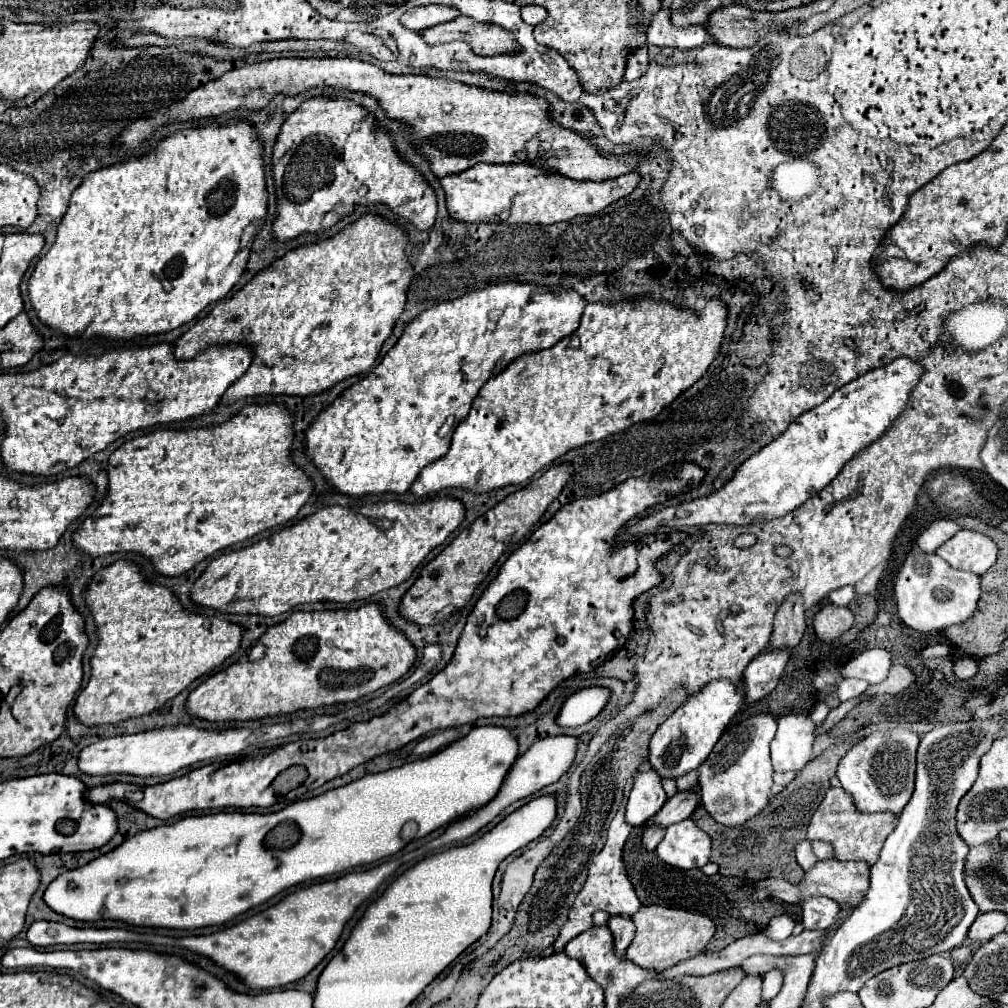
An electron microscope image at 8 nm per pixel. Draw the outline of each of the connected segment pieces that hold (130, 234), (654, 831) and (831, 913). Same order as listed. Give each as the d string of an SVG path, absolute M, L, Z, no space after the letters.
M235 121L235 123L227 123L227 125L207 125L207 127L203 127L203 129L201 129L201 127L199 127L199 129L183 129L183 131L175 133L175 135L167 137L165 141L161 141L161 143L155 147L155 151L147 153L145 157L129 157L127 161L115 163L115 165L111 165L111 167L105 167L105 169L99 169L99 171L93 171L93 173L87 175L87 179L85 179L85 181L75 189L75 193L71 195L69 209L67 209L67 213L63 215L63 219L61 219L61 223L59 223L59 231L57 231L57 239L55 239L53 247L37 261L37 265L35 265L35 269L33 269L33 275L31 275L29 283L27 283L27 293L29 293L31 305L33 305L37 317L39 317L39 321L41 321L43 325L51 327L55 333L65 335L65 337L81 337L81 339L123 339L123 341L131 341L131 339L135 339L135 337L147 337L147 335L157 335L157 333L173 331L173 329L177 329L177 327L181 327L181 325L193 321L207 305L211 305L211 303L223 299L223 297L233 289L233 285L239 281L241 273L245 271L245 263L247 263L247 259L249 259L251 241L249 241L249 245L243 245L243 241L241 241L243 229L245 229L247 225L251 225L253 221L265 219L265 215L267 215L267 191L265 191L265 173L263 173L263 145L261 145L259 137L255 135L255 129L253 129L249 123L245 123L245 121Z
M649 827L649 829L643 833L643 839L641 839L643 849L647 849L647 851L655 851L655 847L657 847L659 841L663 839L663 835L665 835L665 829Z
M811 897L803 901L803 927L805 929L825 929L835 923L839 905L827 897Z

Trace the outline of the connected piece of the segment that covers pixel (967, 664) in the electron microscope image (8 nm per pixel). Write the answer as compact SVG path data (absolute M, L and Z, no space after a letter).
M961 657L955 661L955 675L959 679L971 679L977 673L977 661L969 659L969 657Z

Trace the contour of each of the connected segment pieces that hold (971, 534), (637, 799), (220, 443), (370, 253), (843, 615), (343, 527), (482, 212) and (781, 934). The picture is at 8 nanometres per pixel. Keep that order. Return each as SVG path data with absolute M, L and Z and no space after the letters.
M961 529L935 551L953 569L983 575L997 559L997 545L979 531Z
M651 769L637 771L627 801L627 815L625 815L627 823L641 827L649 817L653 817L663 807L665 801L667 795L661 787L659 775L655 775L655 771Z
M247 405L231 421L209 429L157 429L125 441L109 457L107 493L103 503L73 533L79 553L101 557L111 553L139 553L151 561L155 573L177 577L217 551L243 543L253 535L285 525L313 493L311 481L291 461L293 417L283 405Z
M365 215L335 237L289 251L273 265L259 271L231 299L219 301L211 313L199 319L183 337L179 337L173 345L173 355L177 361L185 361L207 351L211 345L231 343L249 347L253 351L251 367L231 385L231 389L223 393L221 401L227 405L255 395L307 397L323 393L339 381L367 371L375 363L383 341L391 335L395 321L405 309L407 287L413 277L405 247L407 237L395 223Z
M833 603L819 609L819 613L813 619L813 629L819 639L833 641L839 635L843 635L853 625L853 613L845 607L835 607Z
M443 497L443 499L427 499L427 501L421 501L421 503L413 503L413 505L405 505L405 503L397 503L397 501L387 501L387 503L373 503L373 505L363 505L361 509L359 507L323 507L319 511L315 511L313 515L301 519L297 525L291 525L291 527L285 527L277 533L273 533L271 537L267 539L261 539L259 543L255 545L249 545L245 549L239 549L239 551L231 551L231 553L223 553L219 557L215 557L207 569L201 573L201 577L193 583L191 587L191 601L199 607L207 607L207 609L217 609L221 613L239 613L239 615L263 615L263 617L275 617L275 615L281 615L297 605L303 605L303 603L317 603L317 601L335 601L335 603L351 603L351 601L359 601L359 599L369 599L371 595L379 593L379 591L385 591L385 589L391 589L399 583L403 583L405 579L411 577L413 569L429 555L431 549L439 547L463 521L465 517L465 507L461 501L457 499L449 499L449 497Z
M477 163L475 167L439 179L451 219L461 223L529 223L529 225L553 225L569 221L577 215L595 215L609 203L629 195L639 183L639 175L627 173L609 181L573 181L561 175L549 175L539 167L517 163L517 165L487 165Z
M779 915L779 917L773 917L769 921L769 925L765 927L763 935L773 939L773 941L781 941L781 939L787 939L793 933L793 927L795 927L795 921L791 917Z

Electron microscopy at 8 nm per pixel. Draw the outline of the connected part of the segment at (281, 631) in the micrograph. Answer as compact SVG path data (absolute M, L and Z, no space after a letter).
M367 603L353 611L295 611L283 623L269 627L265 635L261 635L261 645L265 645L265 655L259 661L243 657L205 679L187 697L185 711L191 717L205 721L251 721L287 715L301 709L319 709L321 705L349 703L399 681L415 661L415 647L403 633L385 621L377 603Z

